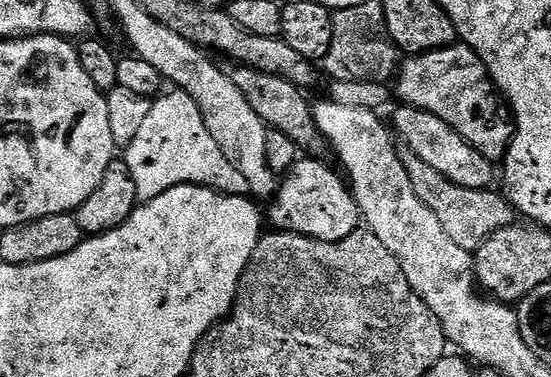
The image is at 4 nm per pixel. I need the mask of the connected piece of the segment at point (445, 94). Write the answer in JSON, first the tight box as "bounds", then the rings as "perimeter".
{"bounds":[394,43,514,163],"perimeter":[[[457,43],[447,49],[417,53],[405,61],[399,66],[394,81],[400,92],[399,100],[430,115],[438,115],[438,119],[458,131],[458,135],[462,135],[462,139],[466,139],[466,143],[474,146],[485,159],[493,163],[503,162],[512,144],[514,125],[476,52],[469,45]]]}

